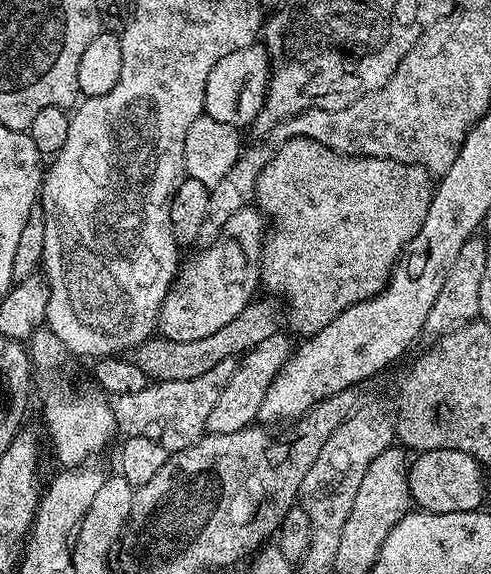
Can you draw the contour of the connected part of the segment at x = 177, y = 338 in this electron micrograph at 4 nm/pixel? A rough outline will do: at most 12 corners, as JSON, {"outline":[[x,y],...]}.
{"outline":[[209,244],[181,268],[158,314],[161,338],[210,337],[251,302],[259,264],[230,295],[230,251]]}

